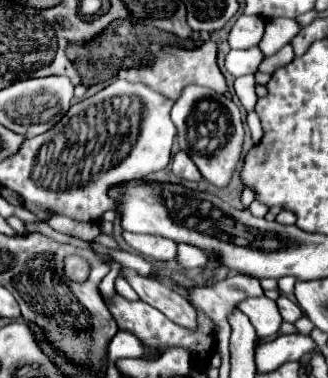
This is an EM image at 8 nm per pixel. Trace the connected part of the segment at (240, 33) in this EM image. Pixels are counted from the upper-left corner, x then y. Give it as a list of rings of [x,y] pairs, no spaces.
[[[239,16],[229,32],[231,48],[251,48],[261,42],[265,32],[265,20],[257,16]]]

